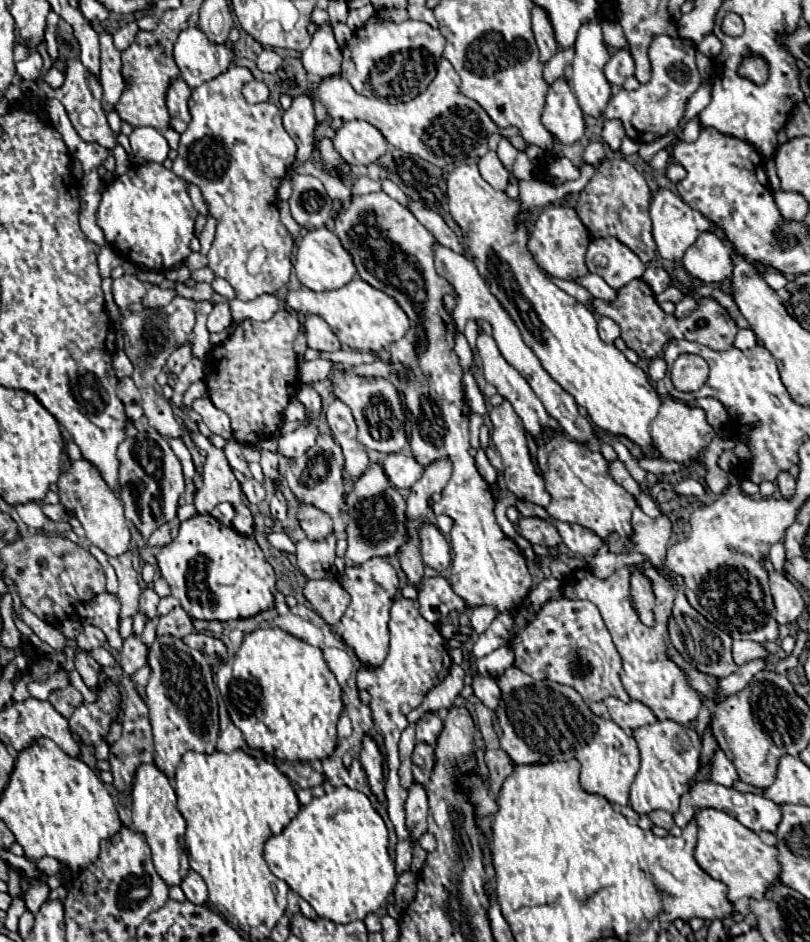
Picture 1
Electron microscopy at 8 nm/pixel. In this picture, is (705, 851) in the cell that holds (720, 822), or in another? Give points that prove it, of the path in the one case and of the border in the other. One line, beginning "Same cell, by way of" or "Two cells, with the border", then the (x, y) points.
Same cell, by way of (710, 836)

